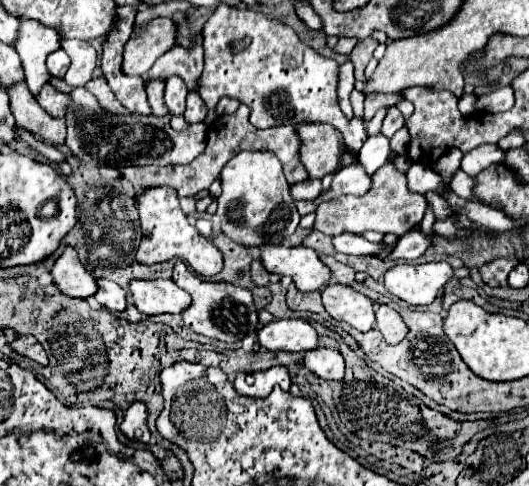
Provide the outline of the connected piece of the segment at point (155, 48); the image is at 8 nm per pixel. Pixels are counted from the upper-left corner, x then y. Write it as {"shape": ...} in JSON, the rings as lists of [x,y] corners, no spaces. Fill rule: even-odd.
{"shape":[[[153,19],[143,31],[133,33],[125,43],[121,69],[125,75],[145,75],[153,63],[173,47],[173,43],[175,27],[171,19]]]}

